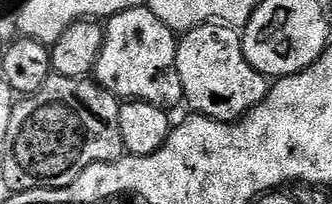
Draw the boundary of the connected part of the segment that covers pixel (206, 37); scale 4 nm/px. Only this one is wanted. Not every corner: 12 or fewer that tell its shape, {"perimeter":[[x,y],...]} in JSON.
{"perimeter":[[237,28],[183,32],[176,51],[185,104],[231,122],[263,101]]}

